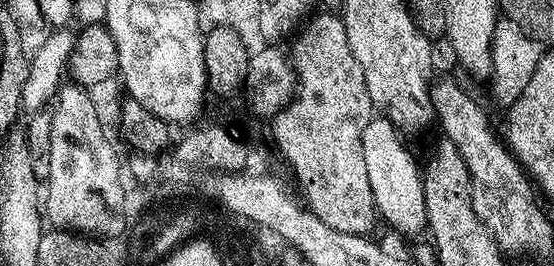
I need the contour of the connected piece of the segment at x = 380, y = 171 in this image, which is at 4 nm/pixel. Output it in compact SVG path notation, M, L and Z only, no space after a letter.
M380 116L373 117L363 132L363 160L367 164L367 180L371 180L373 202L378 215L386 218L401 234L417 234L426 229L425 183L419 162L409 155L401 143L402 135L393 123Z

